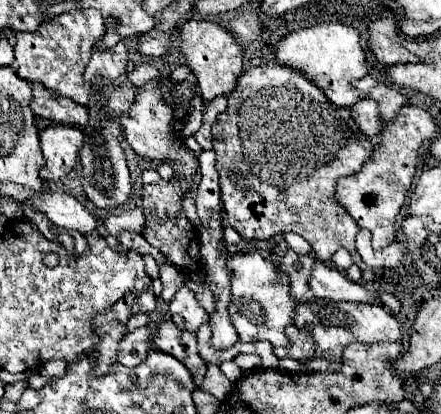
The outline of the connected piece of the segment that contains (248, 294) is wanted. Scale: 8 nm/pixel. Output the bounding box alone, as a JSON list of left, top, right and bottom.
[227,252,297,346]

